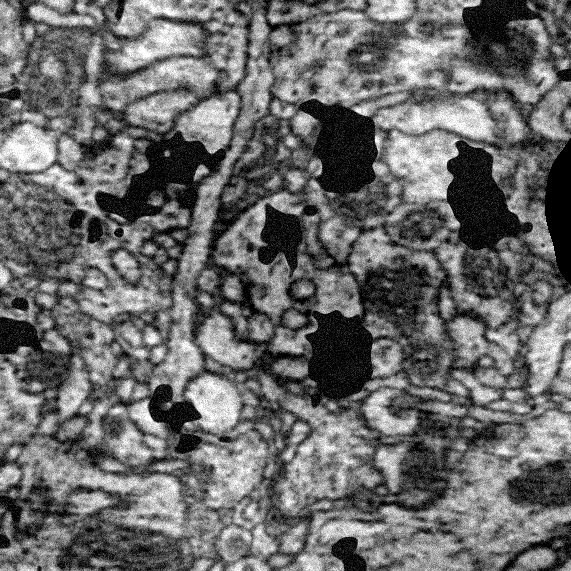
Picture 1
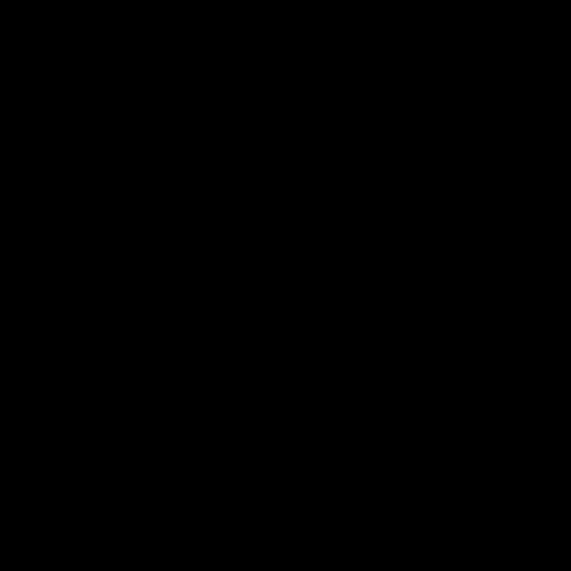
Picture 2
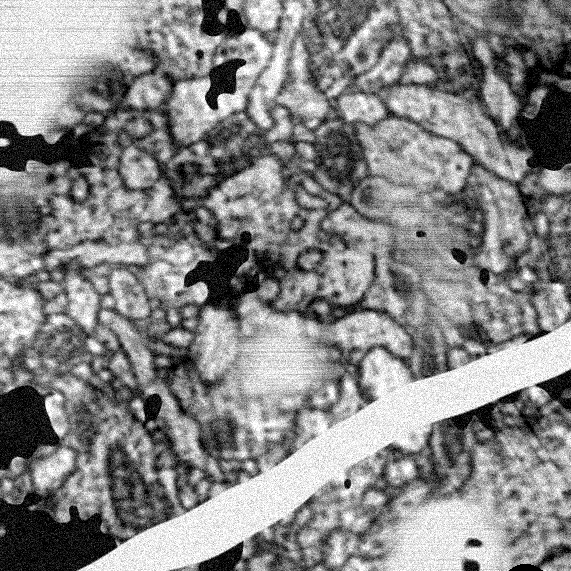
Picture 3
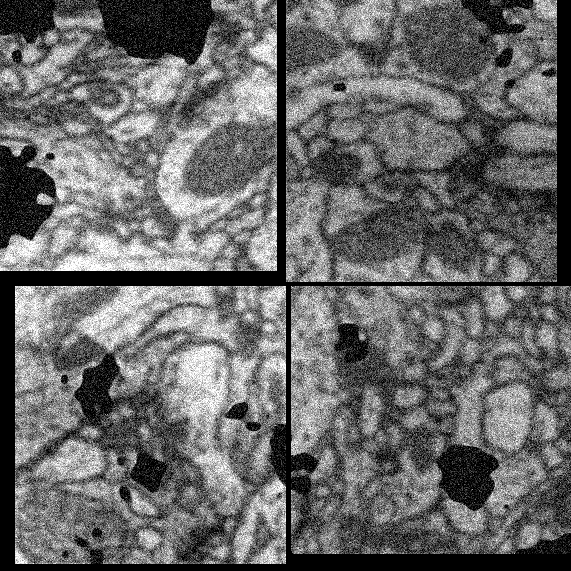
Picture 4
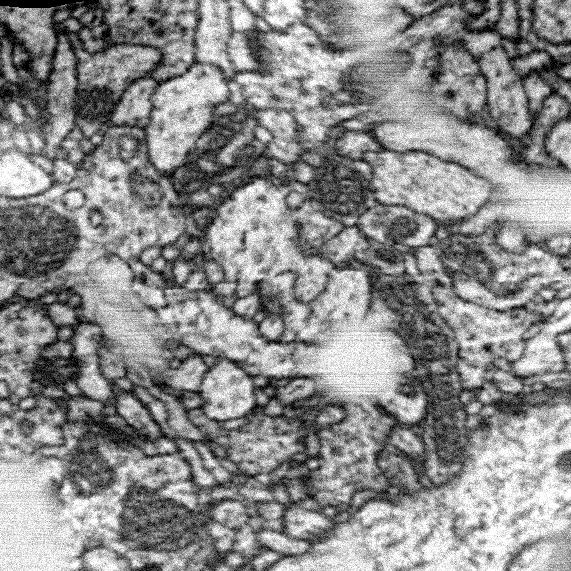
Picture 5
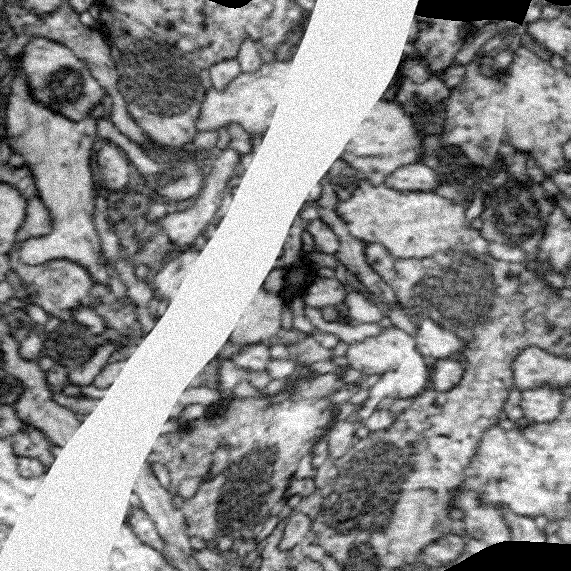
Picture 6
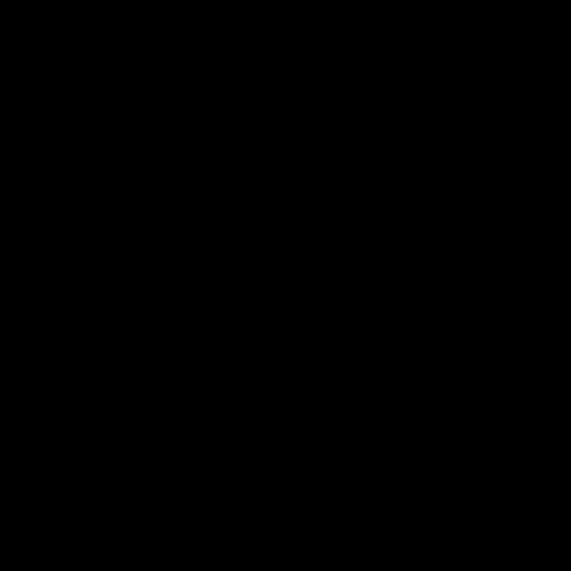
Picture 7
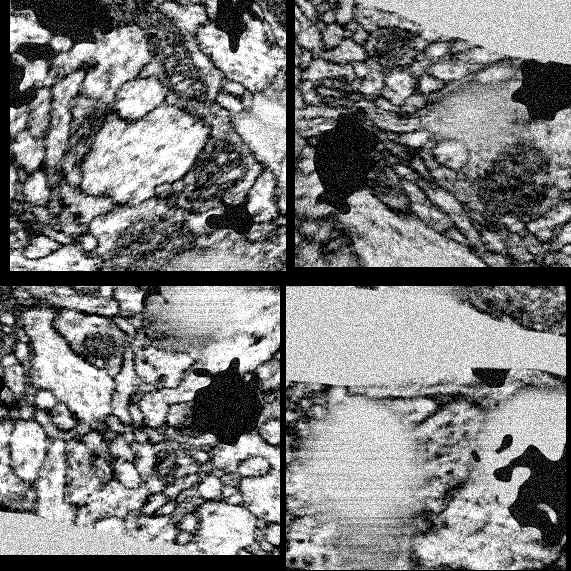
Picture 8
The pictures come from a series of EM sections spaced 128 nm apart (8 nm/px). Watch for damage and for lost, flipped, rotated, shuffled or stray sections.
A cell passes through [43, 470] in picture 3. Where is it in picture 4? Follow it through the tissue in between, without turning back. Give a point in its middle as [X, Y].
[327, 463]

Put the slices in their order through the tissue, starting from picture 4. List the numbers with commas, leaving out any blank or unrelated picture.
4, 1, 5, 3, 8, 6

